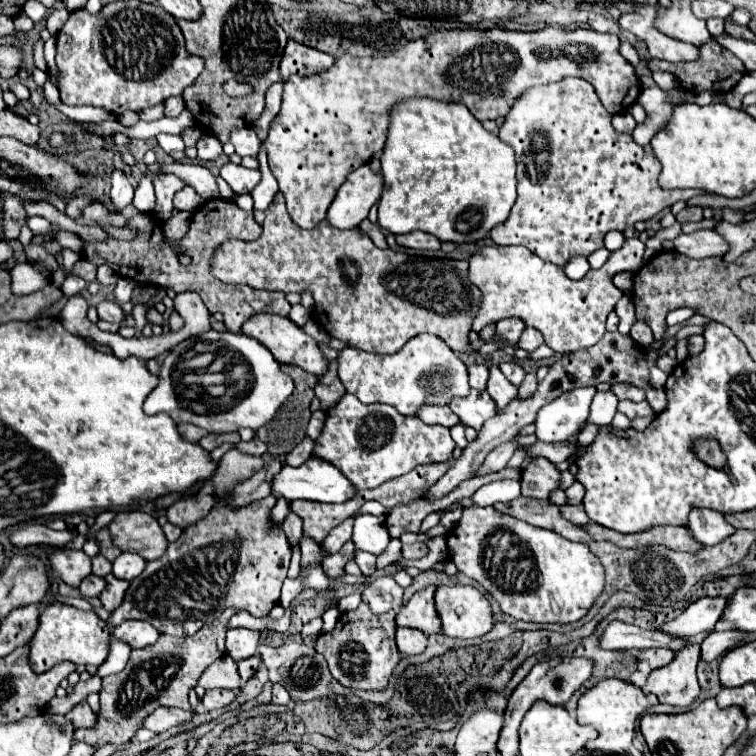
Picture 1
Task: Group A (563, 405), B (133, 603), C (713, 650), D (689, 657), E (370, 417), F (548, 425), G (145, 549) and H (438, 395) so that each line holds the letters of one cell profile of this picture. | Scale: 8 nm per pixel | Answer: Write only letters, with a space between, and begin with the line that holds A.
A F
B
C
D
E
G
H

